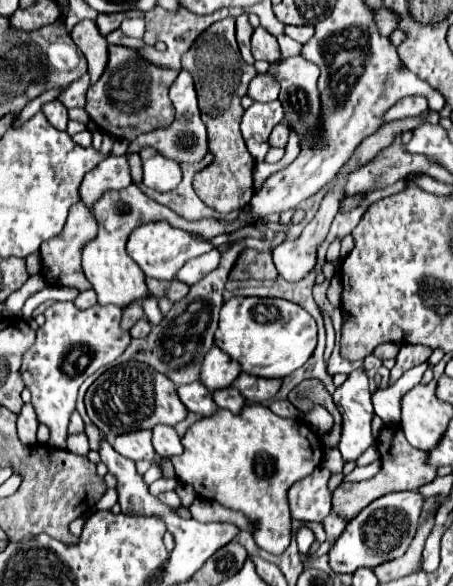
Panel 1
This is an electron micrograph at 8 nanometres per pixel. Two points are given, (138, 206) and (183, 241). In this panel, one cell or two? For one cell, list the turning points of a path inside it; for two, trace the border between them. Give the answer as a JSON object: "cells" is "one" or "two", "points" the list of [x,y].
{"cells":"two","points":[[126,247],[131,232],[135,228],[149,222],[167,221],[171,226],[182,228],[186,232],[191,233]]}

